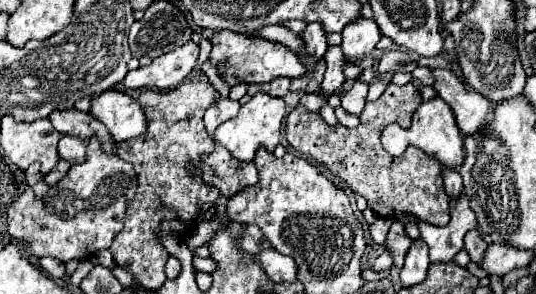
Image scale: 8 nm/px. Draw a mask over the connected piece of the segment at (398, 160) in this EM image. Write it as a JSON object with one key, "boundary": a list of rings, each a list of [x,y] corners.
{"boundary":[[[388,83],[386,91],[380,95],[380,99],[376,101],[368,101],[364,111],[360,113],[360,125],[350,129],[350,127],[330,127],[320,113],[310,113],[308,109],[304,109],[302,105],[298,105],[288,117],[286,117],[286,139],[288,143],[298,151],[298,153],[308,153],[312,155],[316,161],[324,163],[334,175],[342,177],[342,181],[348,183],[348,187],[362,195],[368,201],[368,207],[378,215],[378,217],[390,217],[390,219],[398,219],[402,215],[414,215],[424,223],[430,225],[446,225],[450,221],[450,199],[442,187],[444,179],[442,179],[442,167],[438,167],[438,163],[434,163],[434,159],[430,159],[430,155],[426,155],[424,151],[420,151],[418,147],[410,145],[400,157],[392,157],[388,155],[382,145],[380,145],[380,133],[386,125],[390,123],[398,123],[400,127],[408,129],[414,111],[422,105],[422,97],[416,89],[414,83],[408,85],[394,85]]]}

